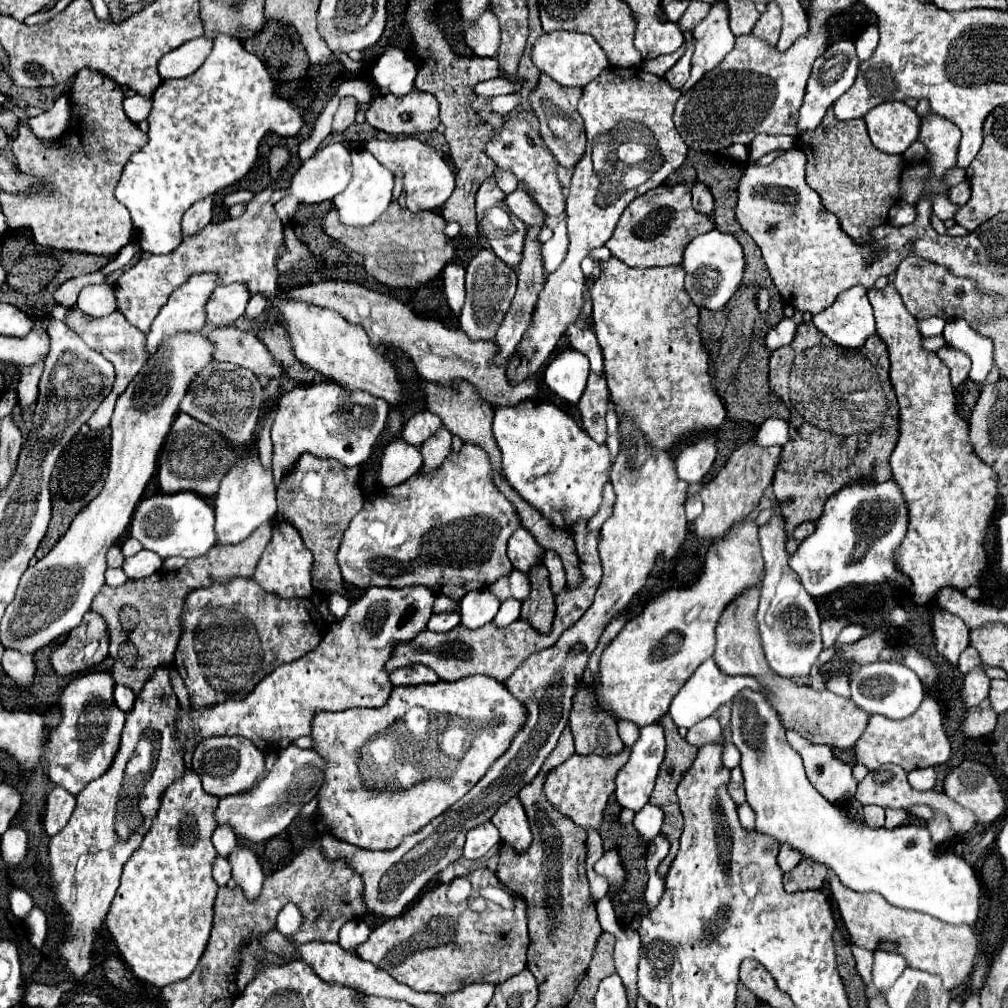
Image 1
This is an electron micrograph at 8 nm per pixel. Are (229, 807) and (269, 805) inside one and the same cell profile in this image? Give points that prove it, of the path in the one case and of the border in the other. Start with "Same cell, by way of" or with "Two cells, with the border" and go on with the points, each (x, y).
Same cell, by way of (249, 801)

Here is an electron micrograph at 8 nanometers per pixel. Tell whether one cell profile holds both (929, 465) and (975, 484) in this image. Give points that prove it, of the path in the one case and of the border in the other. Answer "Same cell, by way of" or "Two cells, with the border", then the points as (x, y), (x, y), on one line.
Same cell, by way of (943, 492)

